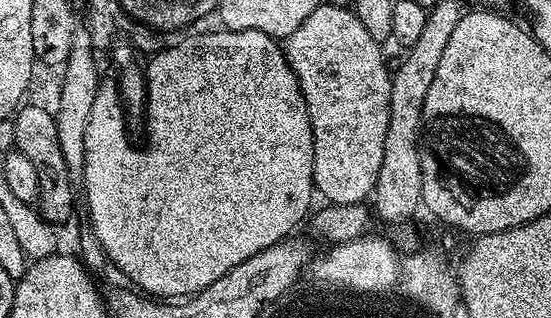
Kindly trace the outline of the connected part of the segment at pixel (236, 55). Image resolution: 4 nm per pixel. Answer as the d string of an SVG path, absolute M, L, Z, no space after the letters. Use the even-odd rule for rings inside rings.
M217 28L211 34L194 34L191 38L182 36L179 43L175 46L167 46L160 49L158 55L149 63L145 63L144 69L147 82L147 106L145 117L144 139L146 138L146 147L141 150L138 146L133 146L131 135L127 133L125 128L125 120L122 115L121 102L118 99L118 83L117 81L106 80L99 81L98 91L96 92L96 100L92 104L92 116L88 116L88 132L84 132L84 168L82 169L81 187L86 188L86 204L90 212L90 224L92 232L96 236L99 244L104 248L106 257L111 267L115 266L124 277L130 282L135 282L137 289L143 295L153 296L158 300L185 300L193 295L199 294L204 288L208 288L212 284L216 284L216 280L220 280L220 276L224 276L224 272L232 272L232 268L236 268L236 264L244 264L244 260L248 260L252 256L256 256L256 252L264 252L264 248L268 248L272 244L281 242L282 239L291 237L295 233L294 230L298 225L303 225L304 219L311 213L312 205L310 201L316 198L314 188L314 137L312 136L312 124L308 116L308 108L304 104L304 96L300 92L300 84L296 80L296 76L292 72L292 68L288 64L283 47L279 45L275 39L270 38L264 32L256 32L255 30L228 30L225 28Z

